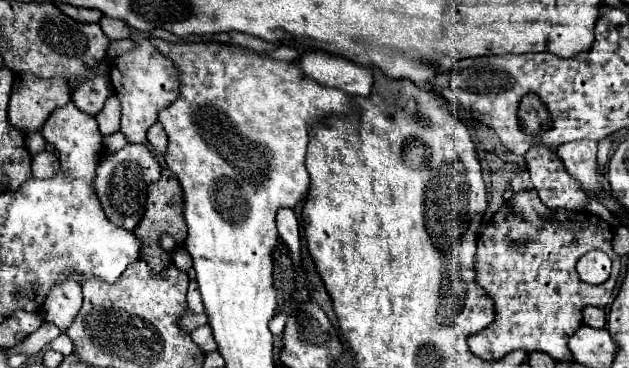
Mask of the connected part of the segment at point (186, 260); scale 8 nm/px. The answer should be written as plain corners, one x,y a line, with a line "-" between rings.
184,247
174,251
174,265
176,265
180,271
190,271
190,263
192,263
192,259
190,259
190,255
186,253

